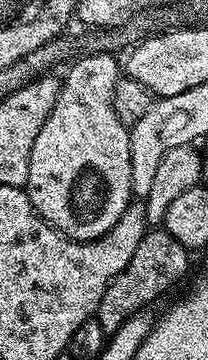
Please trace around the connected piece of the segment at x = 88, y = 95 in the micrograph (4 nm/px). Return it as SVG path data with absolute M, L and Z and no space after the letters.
M90 51L88 55L63 76L55 110L51 110L47 122L43 122L43 130L39 130L35 146L31 146L29 159L27 191L33 209L52 228L73 240L94 240L107 234L111 226L119 222L133 196L129 128L119 118L115 103L117 81L123 68L114 53Z

